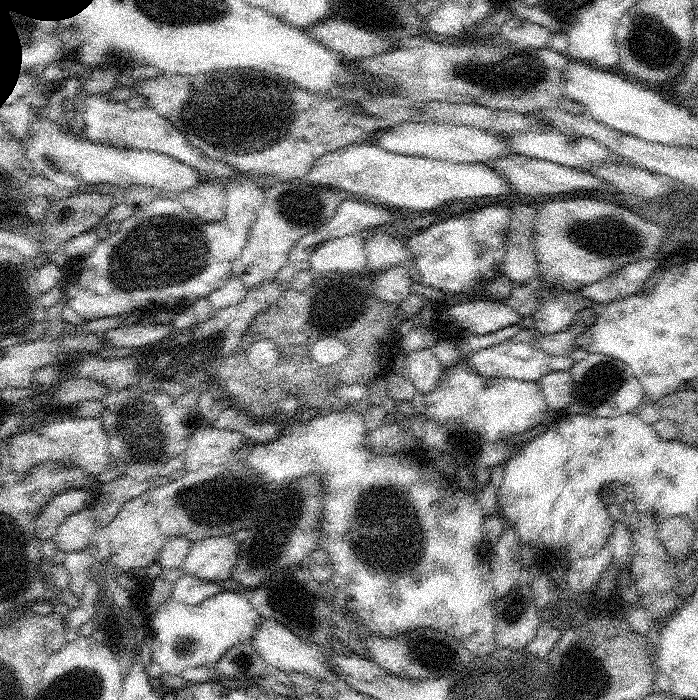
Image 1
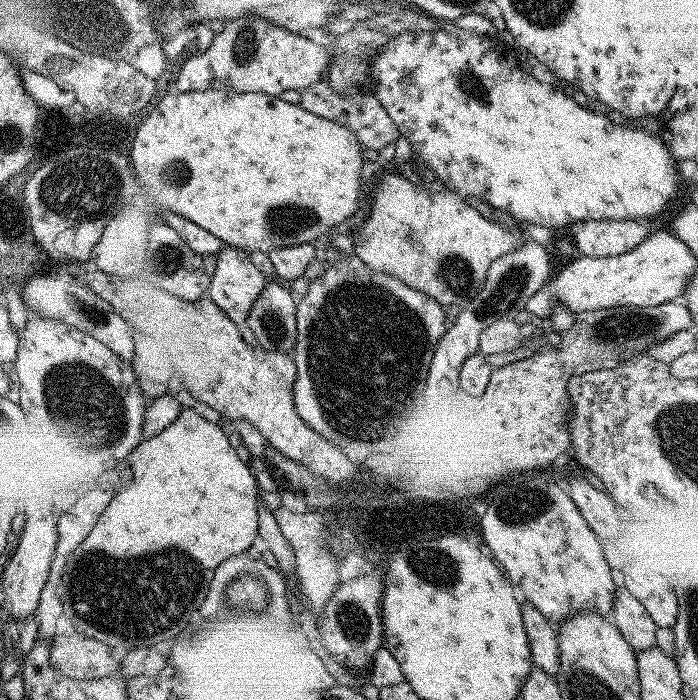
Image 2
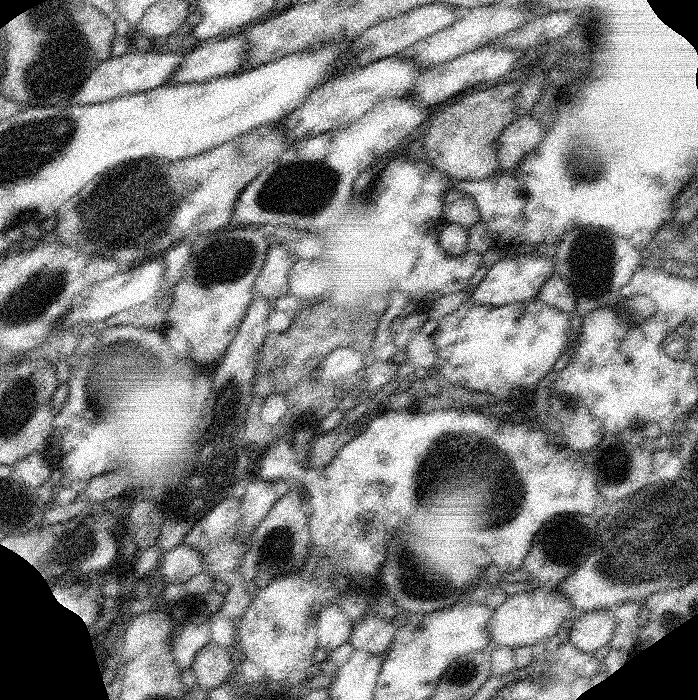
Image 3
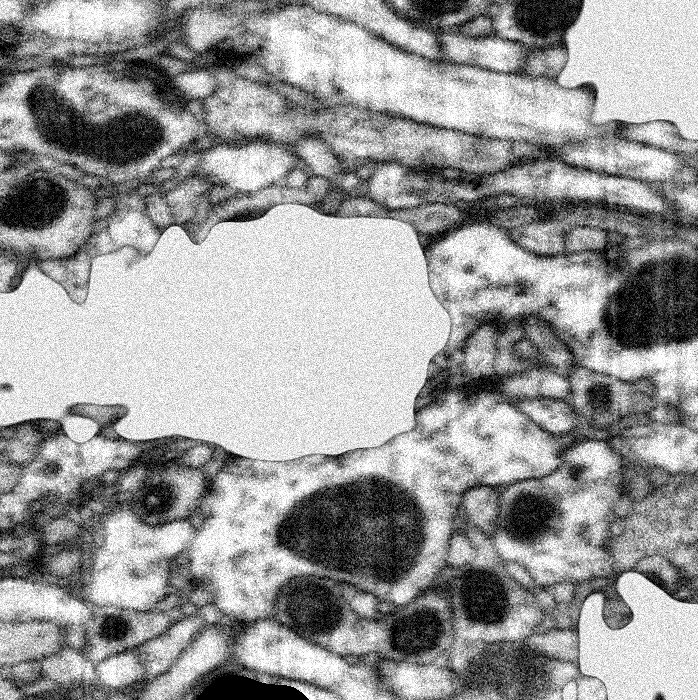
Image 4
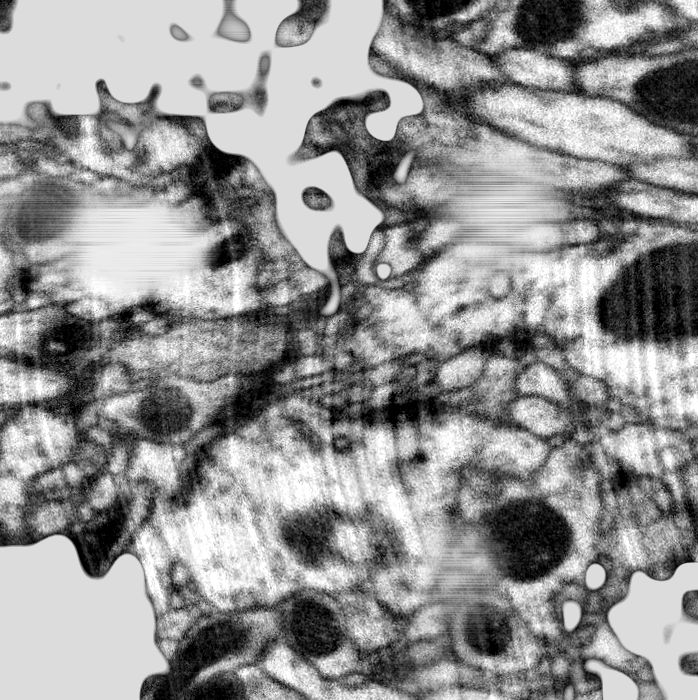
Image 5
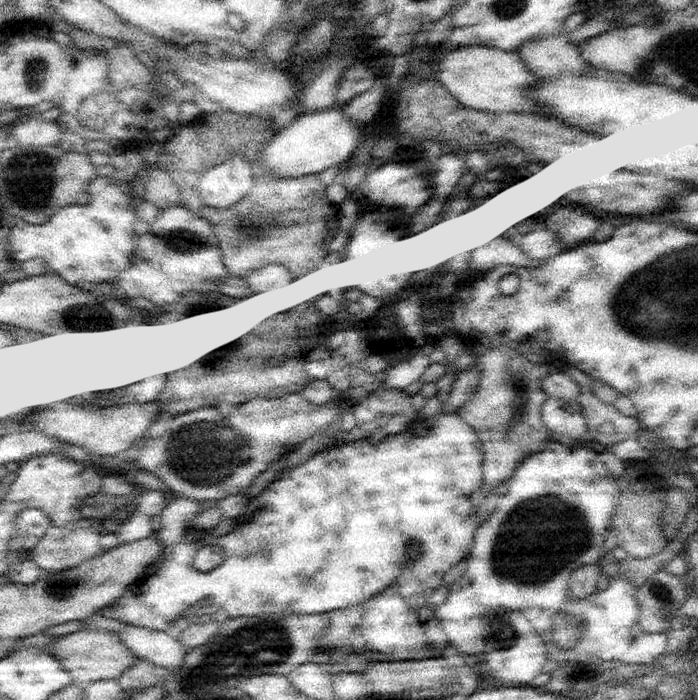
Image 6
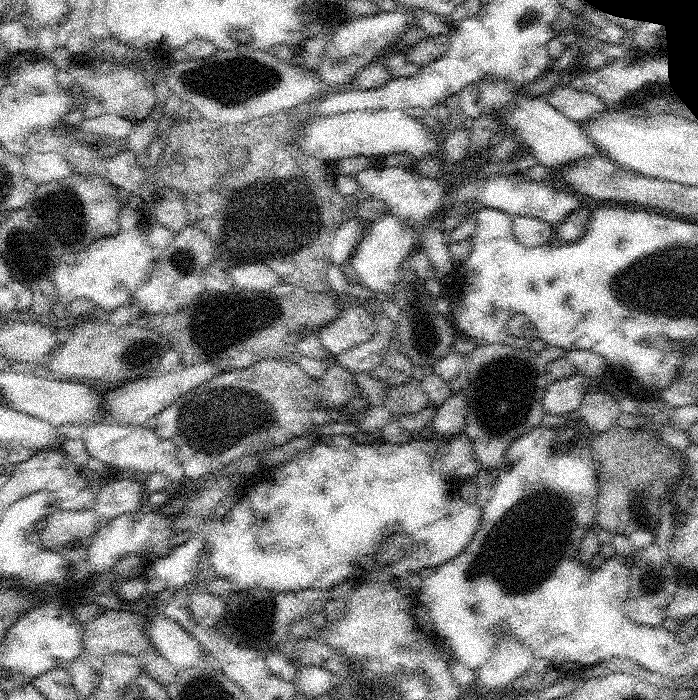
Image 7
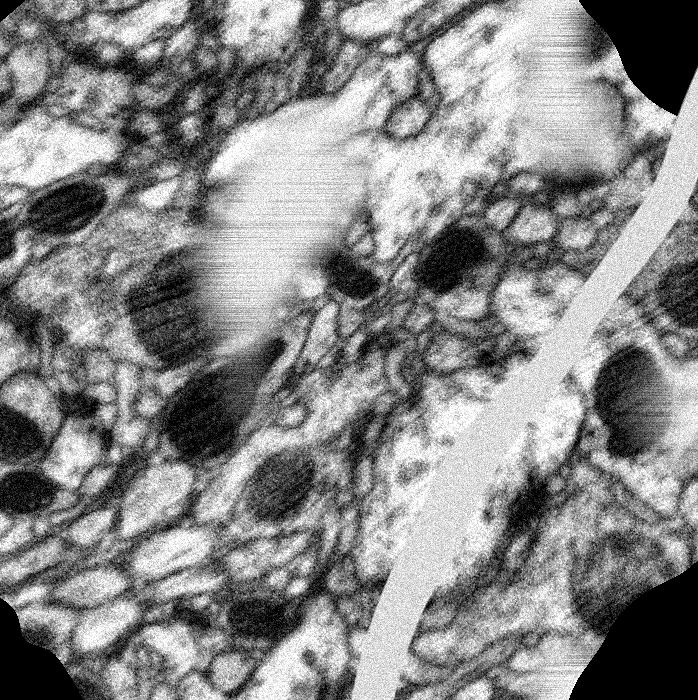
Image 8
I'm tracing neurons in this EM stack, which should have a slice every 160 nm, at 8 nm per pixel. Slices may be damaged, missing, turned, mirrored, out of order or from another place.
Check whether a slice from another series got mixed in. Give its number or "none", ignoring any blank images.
2

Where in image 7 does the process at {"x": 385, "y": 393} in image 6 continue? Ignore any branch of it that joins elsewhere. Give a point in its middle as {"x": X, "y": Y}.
{"x": 410, "y": 399}

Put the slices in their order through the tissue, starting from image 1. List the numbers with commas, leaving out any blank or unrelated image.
1, 3, 4, 5, 6, 7, 8

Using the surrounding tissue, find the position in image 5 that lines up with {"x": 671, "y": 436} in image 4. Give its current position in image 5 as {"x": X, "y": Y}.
{"x": 656, "y": 437}

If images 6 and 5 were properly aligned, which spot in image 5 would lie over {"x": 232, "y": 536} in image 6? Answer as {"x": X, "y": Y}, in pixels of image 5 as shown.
{"x": 201, "y": 501}

